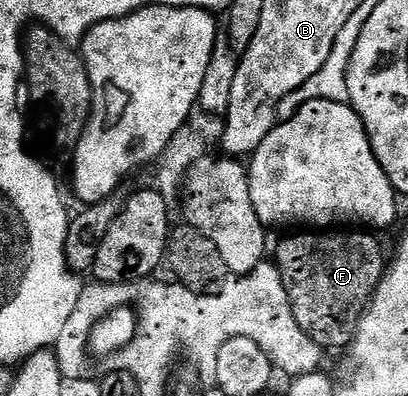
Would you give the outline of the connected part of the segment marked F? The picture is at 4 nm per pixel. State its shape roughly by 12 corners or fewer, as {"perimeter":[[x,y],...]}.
{"perimeter":[[371,231],[273,249],[293,319],[346,350],[385,272]]}

